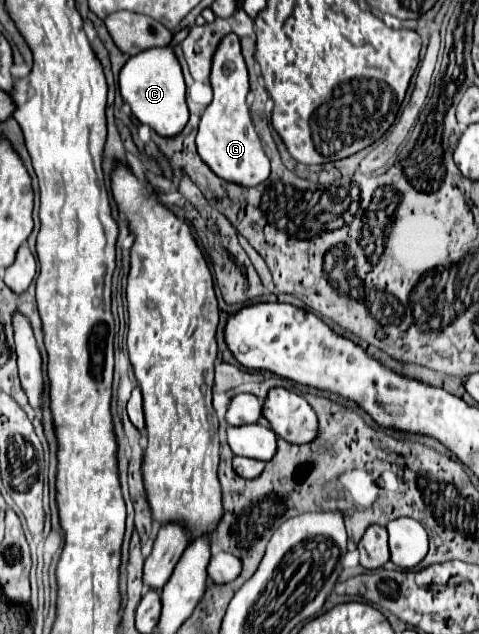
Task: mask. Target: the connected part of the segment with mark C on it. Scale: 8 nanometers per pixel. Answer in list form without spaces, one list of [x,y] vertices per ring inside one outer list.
[[[185,27],[176,33],[168,47],[148,49],[128,59],[128,63],[120,71],[120,93],[122,99],[132,107],[134,117],[140,123],[150,125],[158,135],[176,135],[188,121],[188,107],[186,107],[186,85],[182,77],[180,63],[174,55],[173,47],[182,42],[189,33]]]

